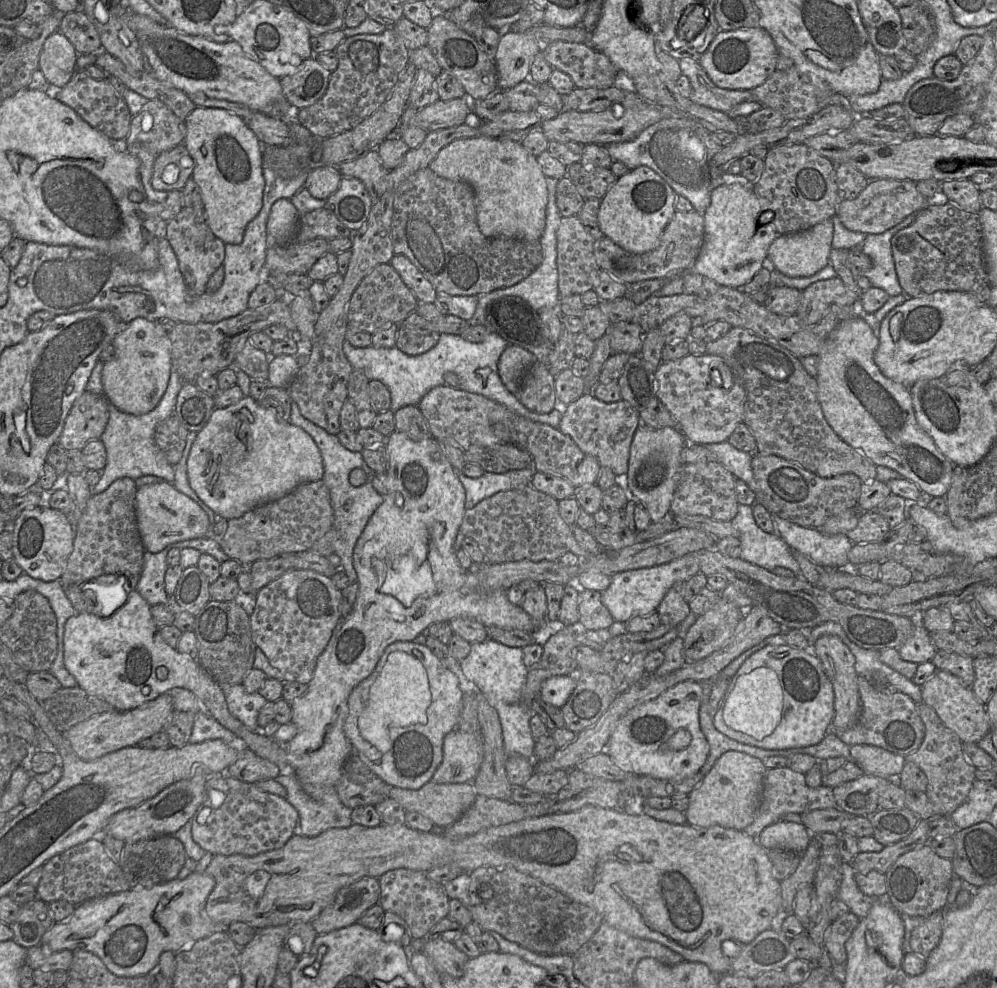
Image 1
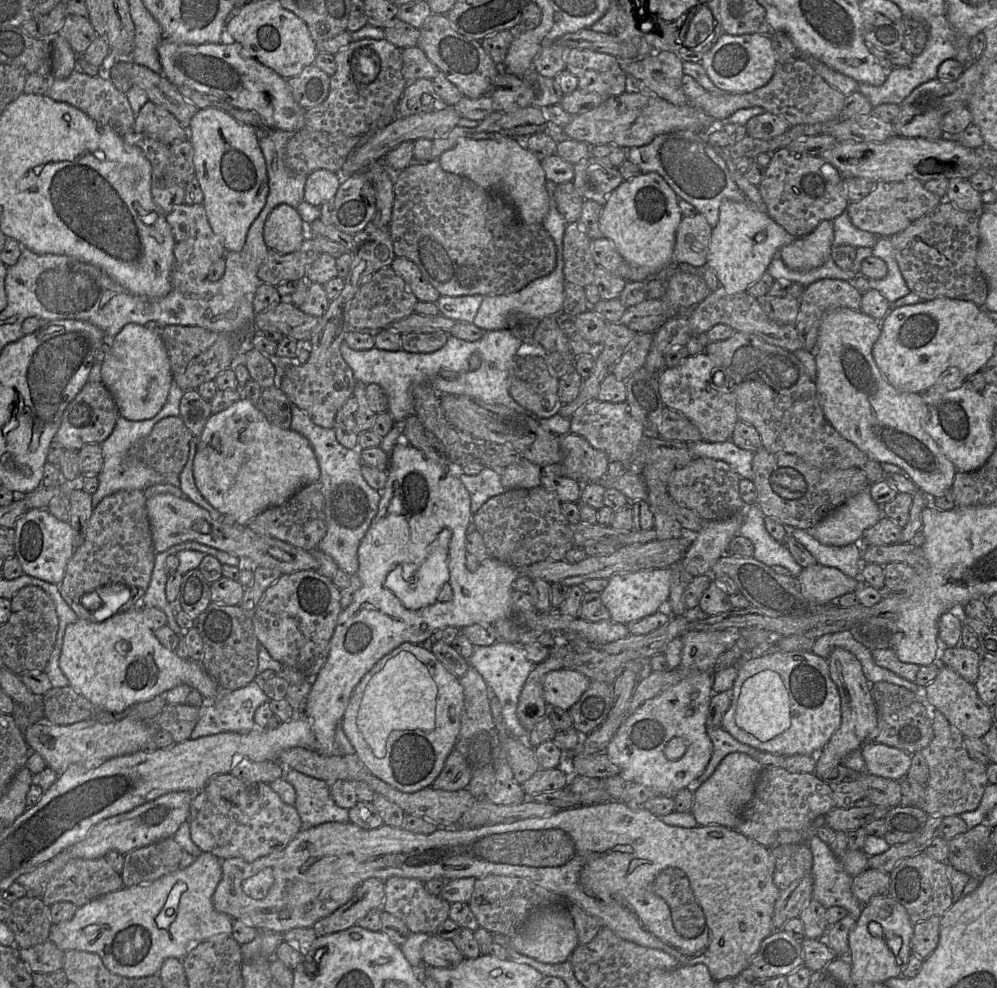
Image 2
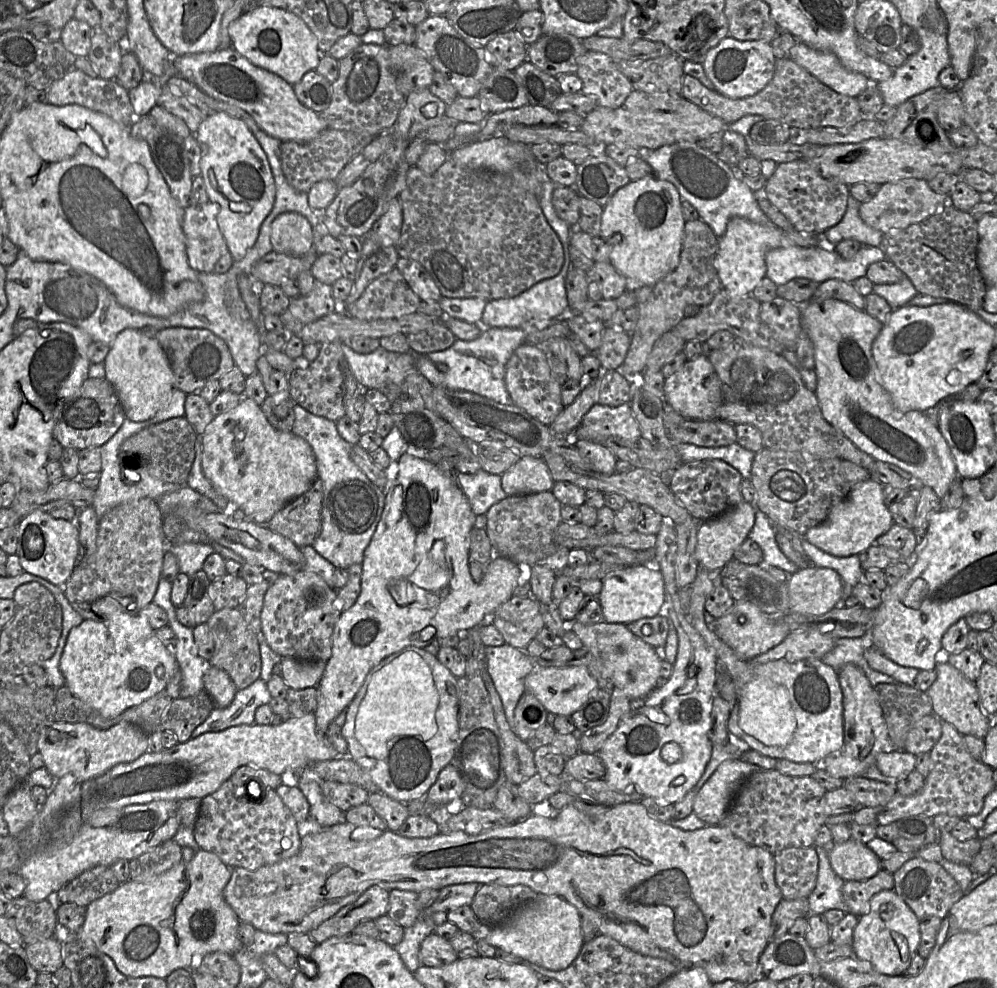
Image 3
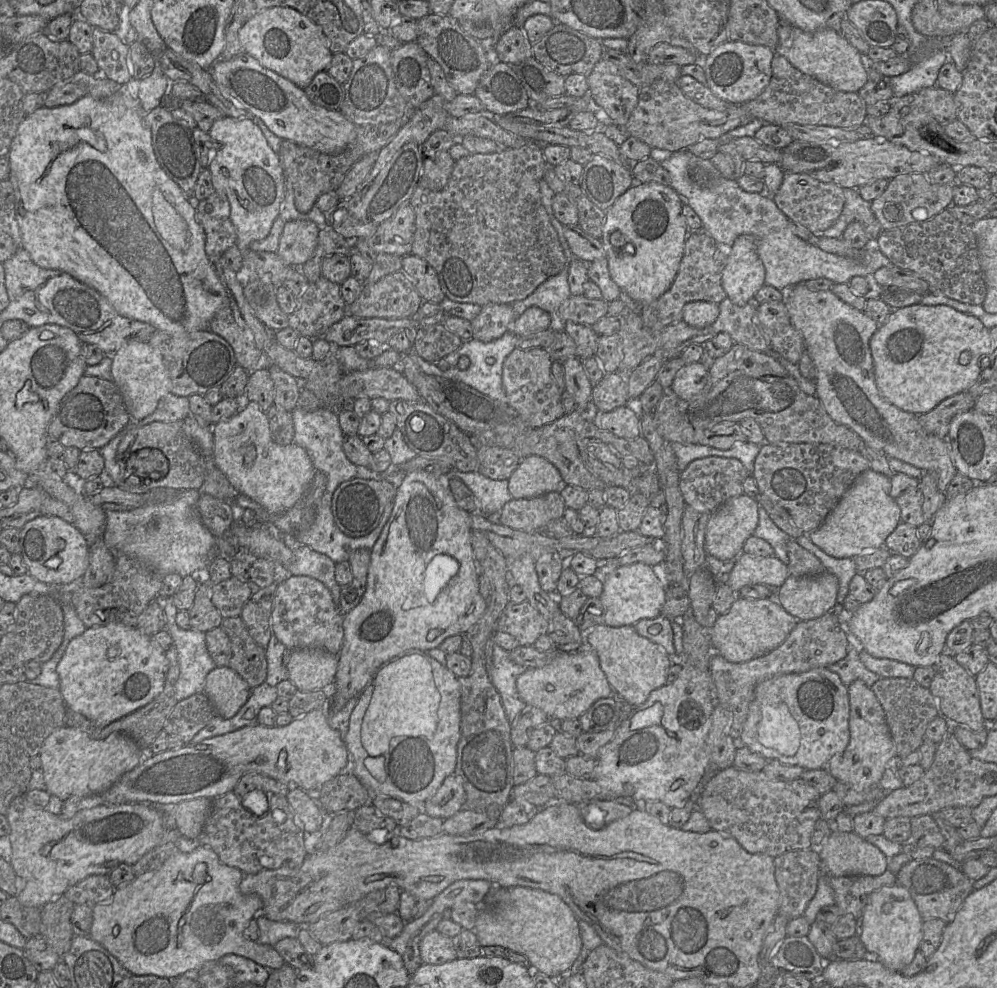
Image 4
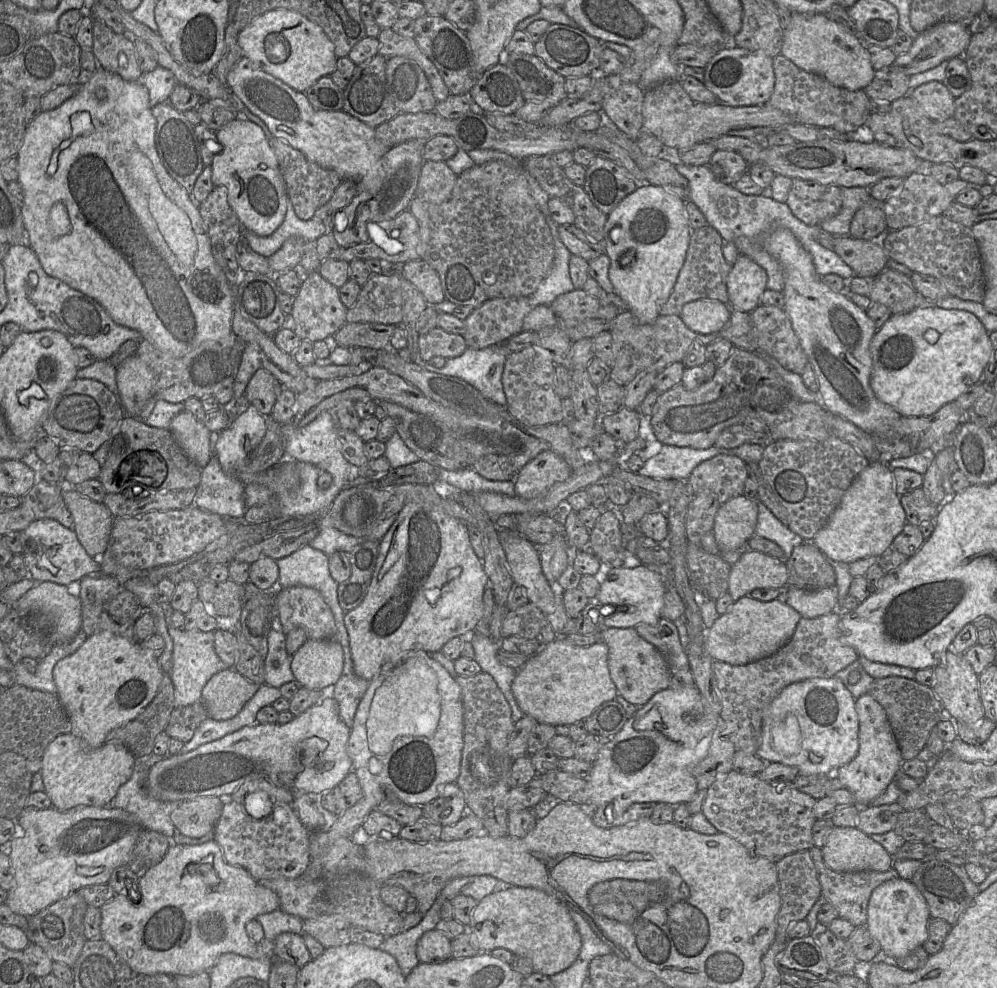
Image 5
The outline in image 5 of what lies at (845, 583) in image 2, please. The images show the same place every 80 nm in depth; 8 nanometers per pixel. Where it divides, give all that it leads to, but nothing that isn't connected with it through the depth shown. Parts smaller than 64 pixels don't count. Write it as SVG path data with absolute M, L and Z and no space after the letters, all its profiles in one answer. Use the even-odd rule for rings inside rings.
M836 585L816 591L785 587L781 598L802 618L817 618L835 611L837 593Z

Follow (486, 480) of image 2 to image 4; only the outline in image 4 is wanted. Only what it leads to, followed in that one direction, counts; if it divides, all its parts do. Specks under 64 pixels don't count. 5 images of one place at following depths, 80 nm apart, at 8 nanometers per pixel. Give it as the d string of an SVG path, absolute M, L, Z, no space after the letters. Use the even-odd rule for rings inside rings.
M453 469L452 476L460 479L472 492L483 515L489 515L488 520L492 523L500 524L501 509L513 499L508 491L508 480L493 480L478 471L460 472Z

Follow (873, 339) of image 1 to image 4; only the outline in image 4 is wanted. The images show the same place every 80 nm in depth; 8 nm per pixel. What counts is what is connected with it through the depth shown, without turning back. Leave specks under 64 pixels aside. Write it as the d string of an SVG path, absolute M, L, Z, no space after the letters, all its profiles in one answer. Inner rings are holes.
M804 283L788 286L785 304L793 326L804 339L805 350L817 369L816 396L828 415L838 424L854 431L869 447L883 452L886 456L909 463L921 470L937 474L937 486L946 492L957 470L951 457L947 439L928 434L920 425L918 416L902 411L884 399L876 385L874 362L870 350L870 339L879 325L863 311L843 302L831 291L811 291Z

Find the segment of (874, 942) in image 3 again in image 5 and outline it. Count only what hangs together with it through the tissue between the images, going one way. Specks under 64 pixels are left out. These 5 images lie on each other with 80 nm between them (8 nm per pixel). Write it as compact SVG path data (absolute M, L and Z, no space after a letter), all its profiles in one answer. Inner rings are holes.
M900 877L885 881L876 887L870 896L867 907L866 928L871 936L875 938L881 950L893 959L905 957L918 946L923 946L928 938L928 921L930 919L929 908L924 896L910 880Z

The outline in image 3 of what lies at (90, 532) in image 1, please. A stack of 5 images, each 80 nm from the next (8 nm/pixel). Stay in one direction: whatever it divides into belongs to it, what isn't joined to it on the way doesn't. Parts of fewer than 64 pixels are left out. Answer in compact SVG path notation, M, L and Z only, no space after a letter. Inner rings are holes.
M141 498L119 504L110 509L98 522L96 552L81 559L73 569L63 586L63 593L71 607L83 620L102 621L92 610L92 604L103 597L130 597L128 610L124 612L137 615L146 605L152 602L161 577L164 554L168 551L168 542L163 533L163 516L156 503L150 498Z

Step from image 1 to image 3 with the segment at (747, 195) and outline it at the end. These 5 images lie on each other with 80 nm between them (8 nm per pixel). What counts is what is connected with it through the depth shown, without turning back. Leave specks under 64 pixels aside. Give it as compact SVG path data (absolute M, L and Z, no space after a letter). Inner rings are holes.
M733 217L729 220L725 233L718 239L718 249L712 262L722 287L736 297L746 297L752 294L766 276L765 255L769 250L789 246L817 247L822 236L796 230L787 231L775 225L766 226L745 218Z

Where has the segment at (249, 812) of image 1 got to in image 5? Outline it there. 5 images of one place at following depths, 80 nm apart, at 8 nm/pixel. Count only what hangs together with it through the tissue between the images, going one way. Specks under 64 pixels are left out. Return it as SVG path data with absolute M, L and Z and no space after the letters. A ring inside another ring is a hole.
M226 800L213 829L214 841L220 846L225 861L244 868L254 879L298 878L305 874L310 863L310 833L300 821L292 804L275 802L271 812L263 818L251 816L244 804Z

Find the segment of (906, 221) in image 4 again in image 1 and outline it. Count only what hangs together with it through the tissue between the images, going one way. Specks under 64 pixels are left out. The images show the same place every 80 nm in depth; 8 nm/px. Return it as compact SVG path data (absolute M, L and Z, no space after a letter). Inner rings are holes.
M894 179L870 180L857 198L841 201L836 216L850 231L881 234L899 224L910 214L926 209L926 201L927 199L917 190L915 182Z

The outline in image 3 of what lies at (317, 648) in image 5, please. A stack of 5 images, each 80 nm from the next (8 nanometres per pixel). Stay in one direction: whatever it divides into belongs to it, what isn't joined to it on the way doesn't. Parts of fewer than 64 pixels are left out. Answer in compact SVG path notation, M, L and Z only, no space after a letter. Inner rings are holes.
M282 657L280 675L291 689L316 687L324 674L326 663Z

